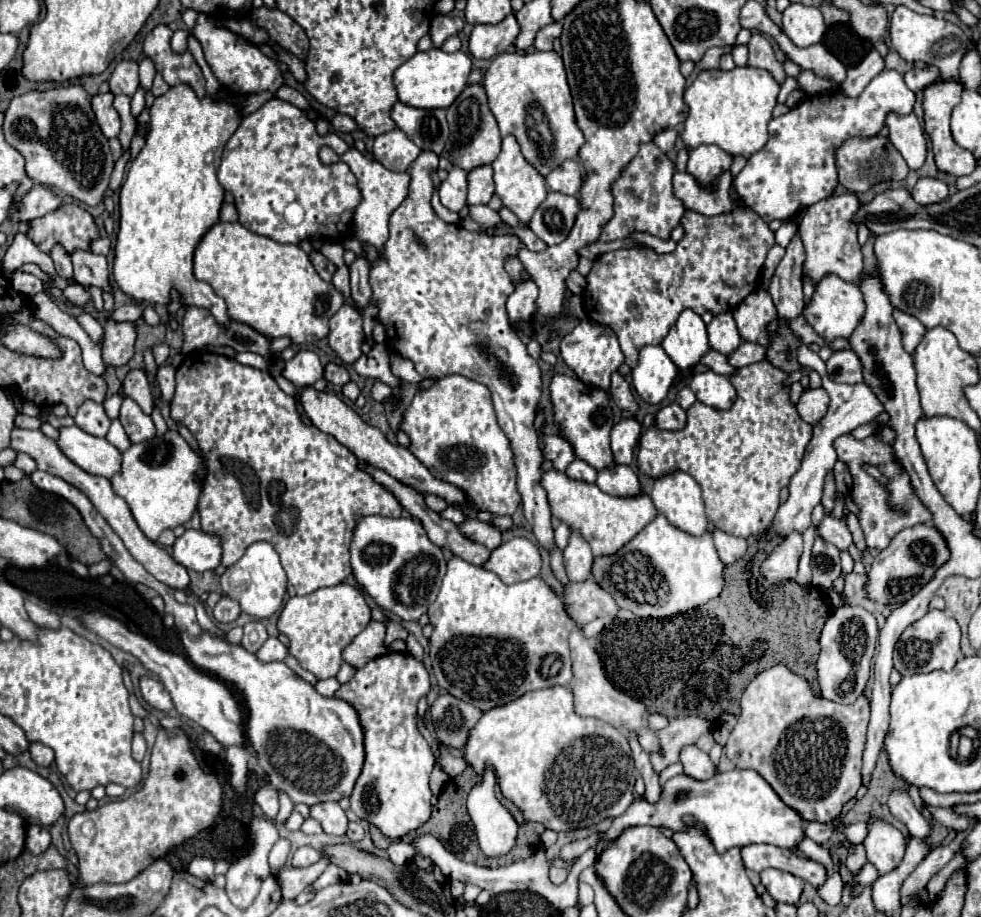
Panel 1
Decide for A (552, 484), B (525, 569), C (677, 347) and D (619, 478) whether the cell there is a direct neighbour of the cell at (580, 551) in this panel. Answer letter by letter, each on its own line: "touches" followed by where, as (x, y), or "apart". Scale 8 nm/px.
A: touches (584, 540)
B: apart
C: apart
D: apart

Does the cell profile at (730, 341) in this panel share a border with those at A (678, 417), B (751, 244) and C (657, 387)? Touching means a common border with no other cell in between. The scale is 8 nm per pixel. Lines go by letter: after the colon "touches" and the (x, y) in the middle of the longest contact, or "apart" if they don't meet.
A: apart
B: touches (723, 312)
C: apart

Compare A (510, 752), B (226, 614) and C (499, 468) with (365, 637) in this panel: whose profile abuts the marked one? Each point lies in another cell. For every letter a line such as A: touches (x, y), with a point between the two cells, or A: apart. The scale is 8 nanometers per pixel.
A: apart
B: apart
C: apart

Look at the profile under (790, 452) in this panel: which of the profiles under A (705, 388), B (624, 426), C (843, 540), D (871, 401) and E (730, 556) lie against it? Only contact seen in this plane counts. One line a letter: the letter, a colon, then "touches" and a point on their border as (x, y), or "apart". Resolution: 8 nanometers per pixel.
A: touches (719, 408)
B: touches (637, 444)
C: apart
D: touches (801, 457)
E: touches (728, 532)

